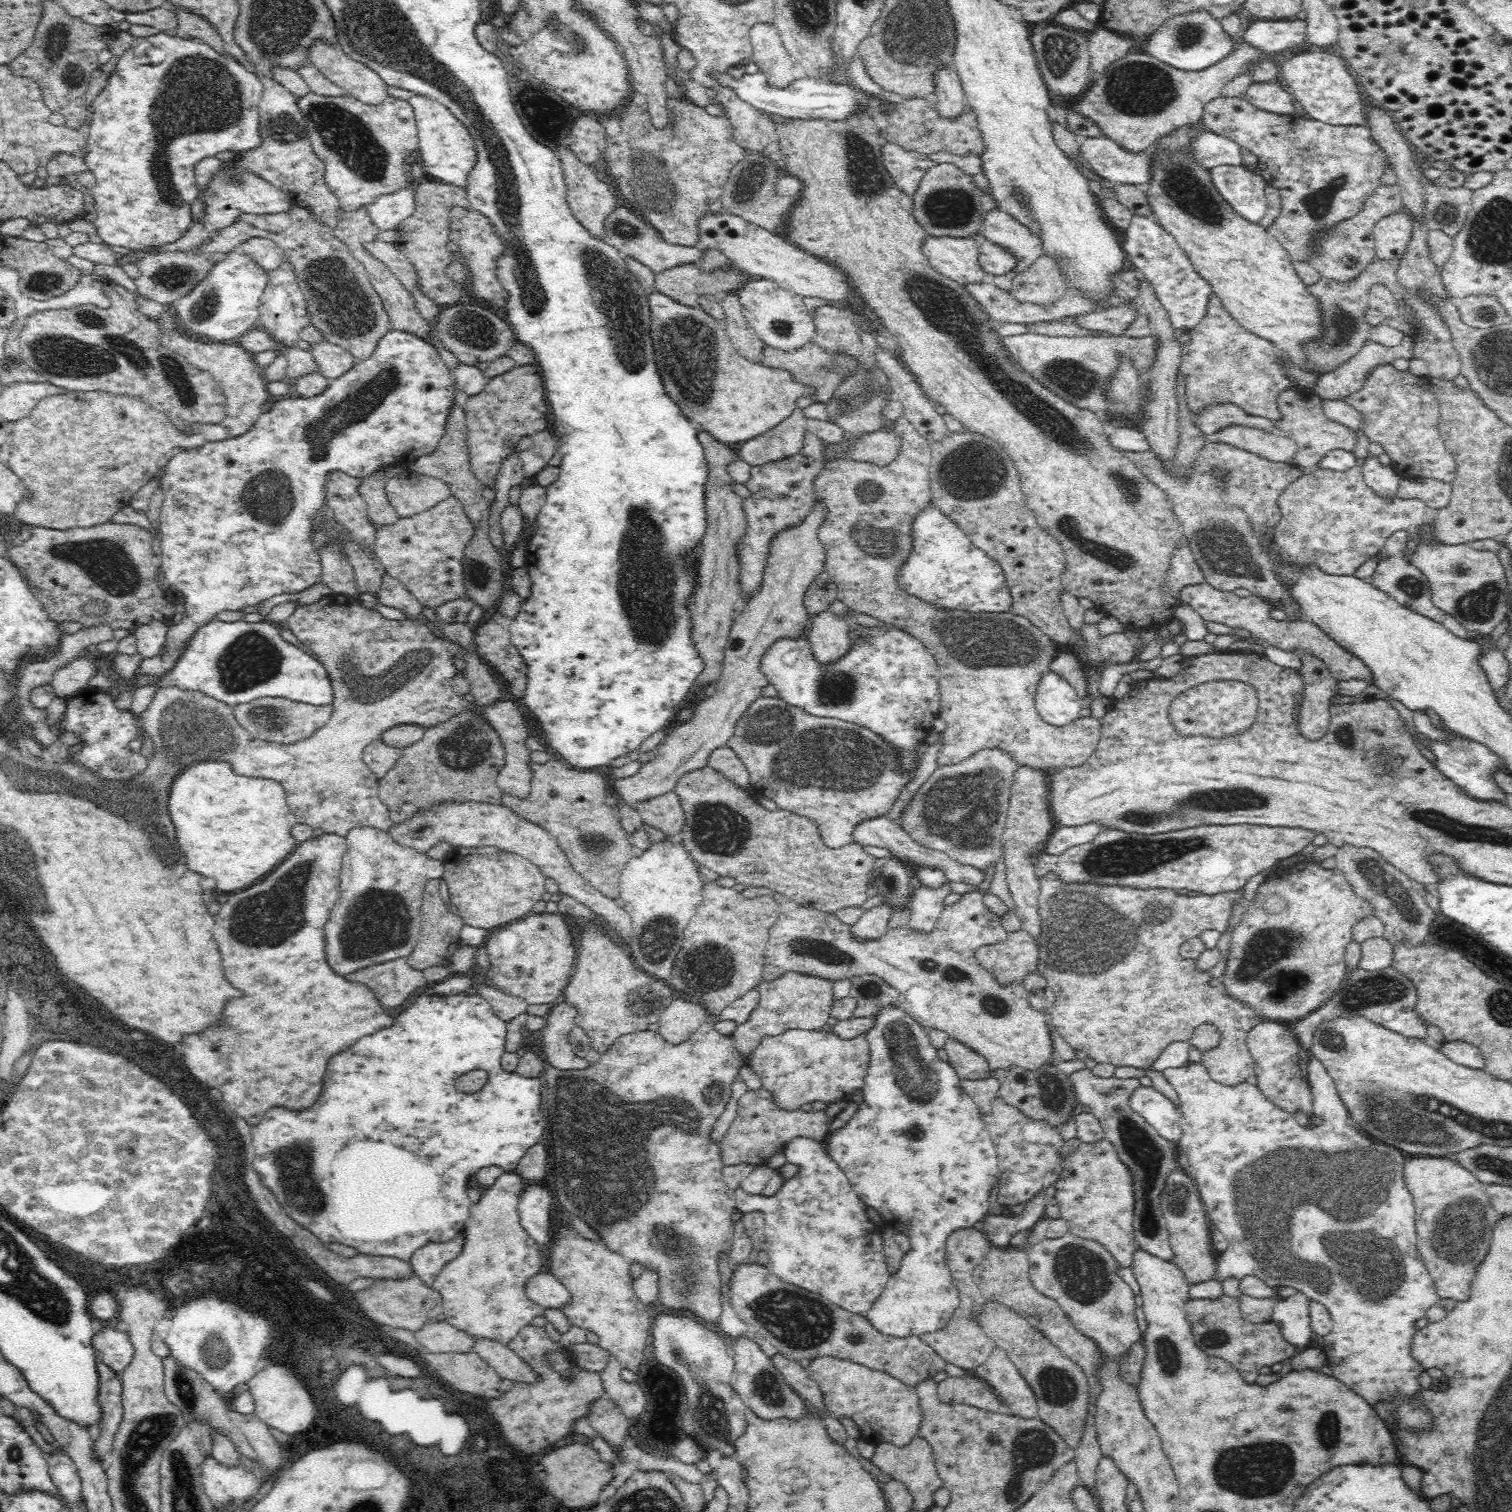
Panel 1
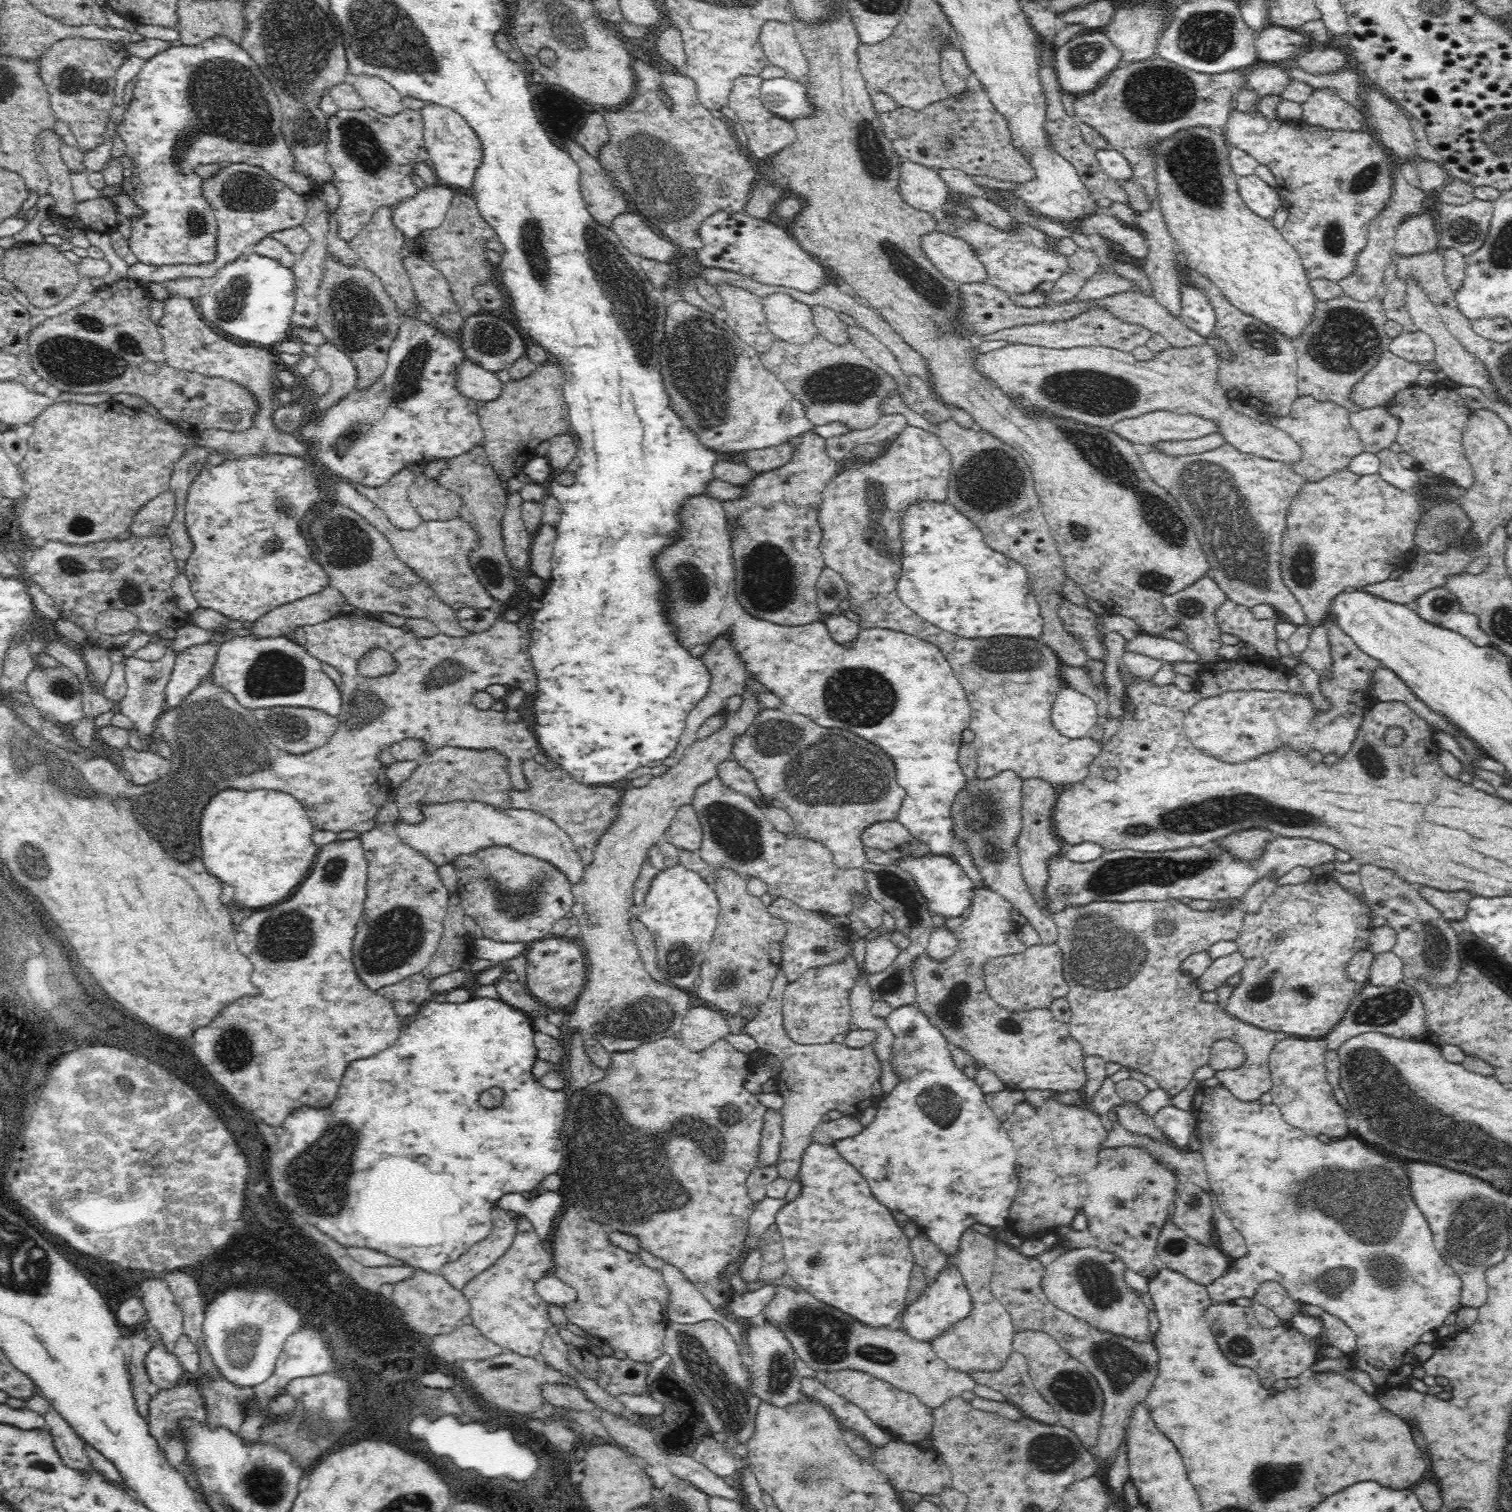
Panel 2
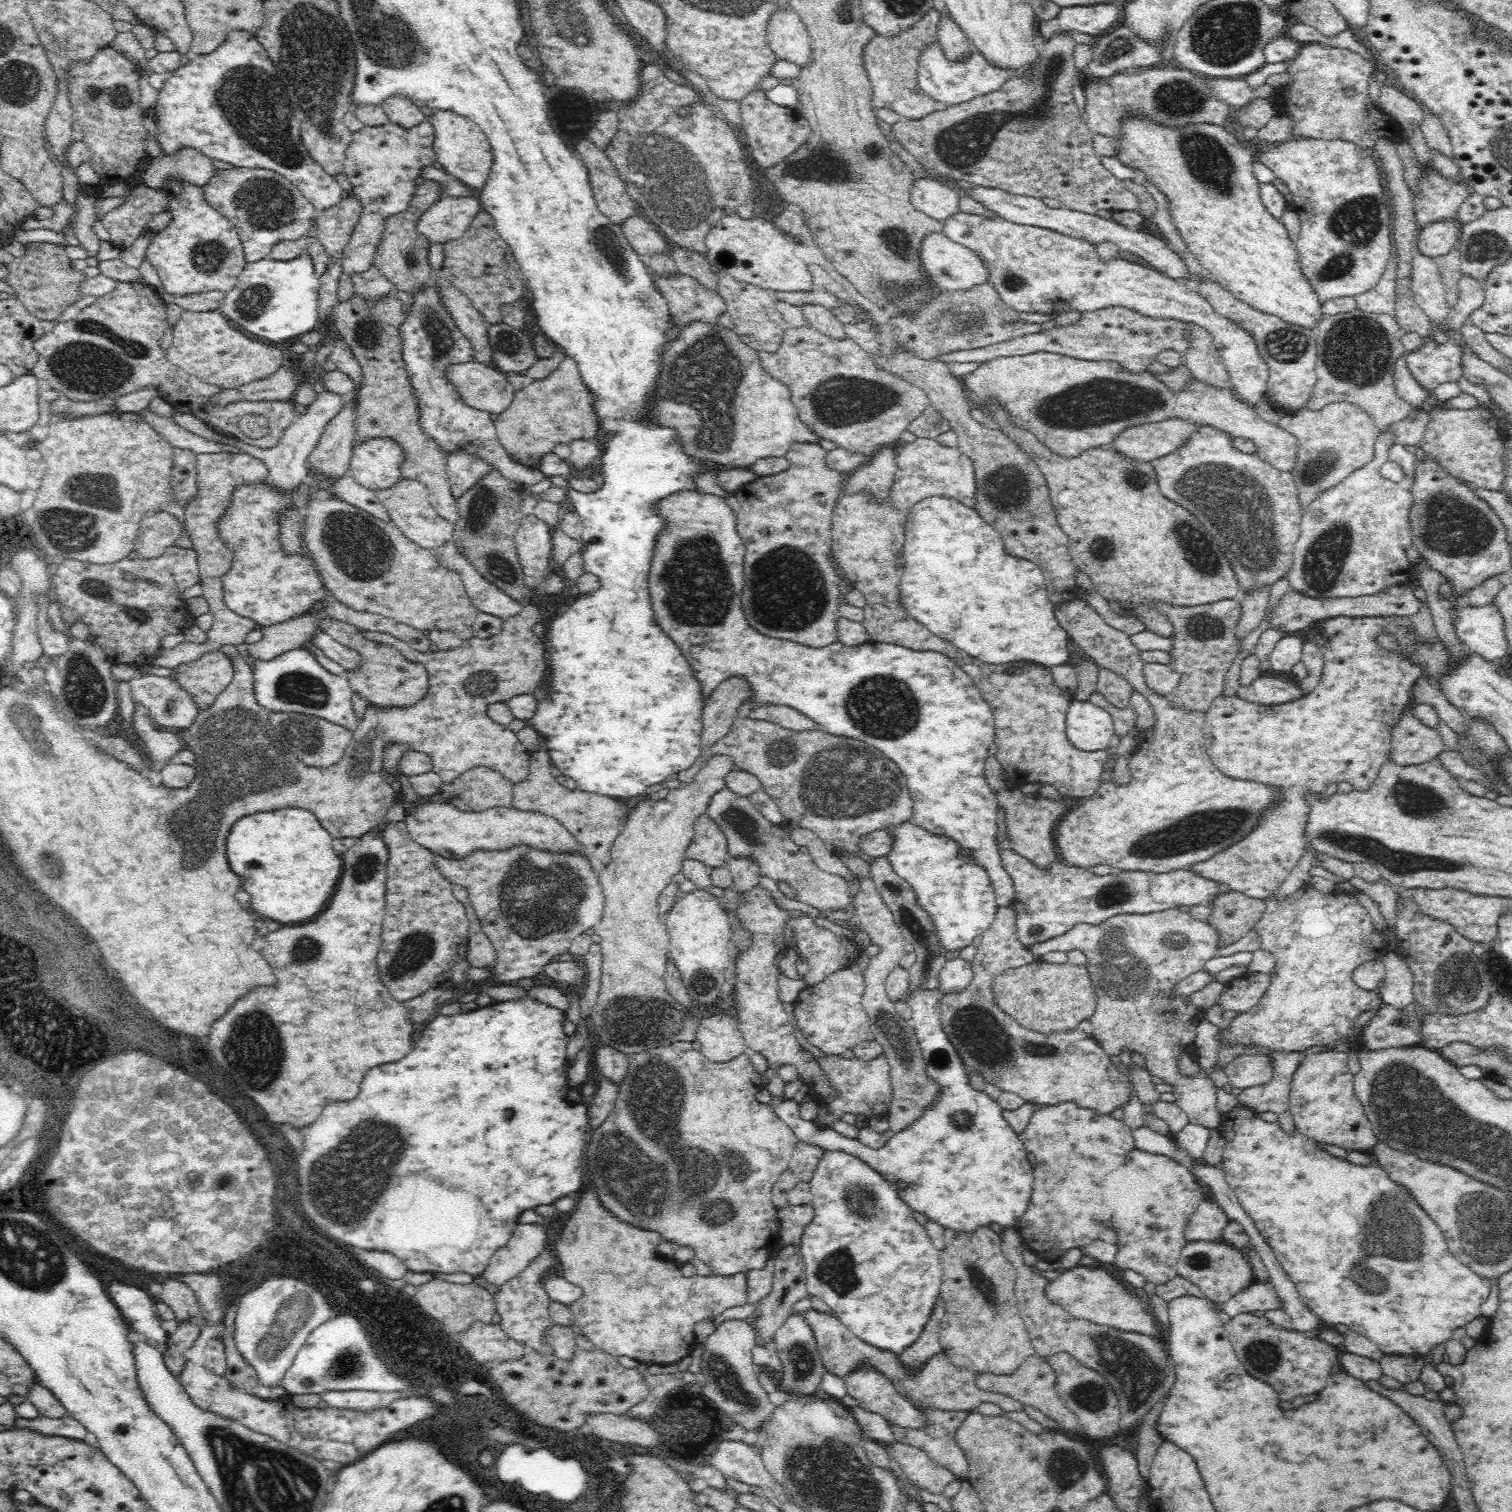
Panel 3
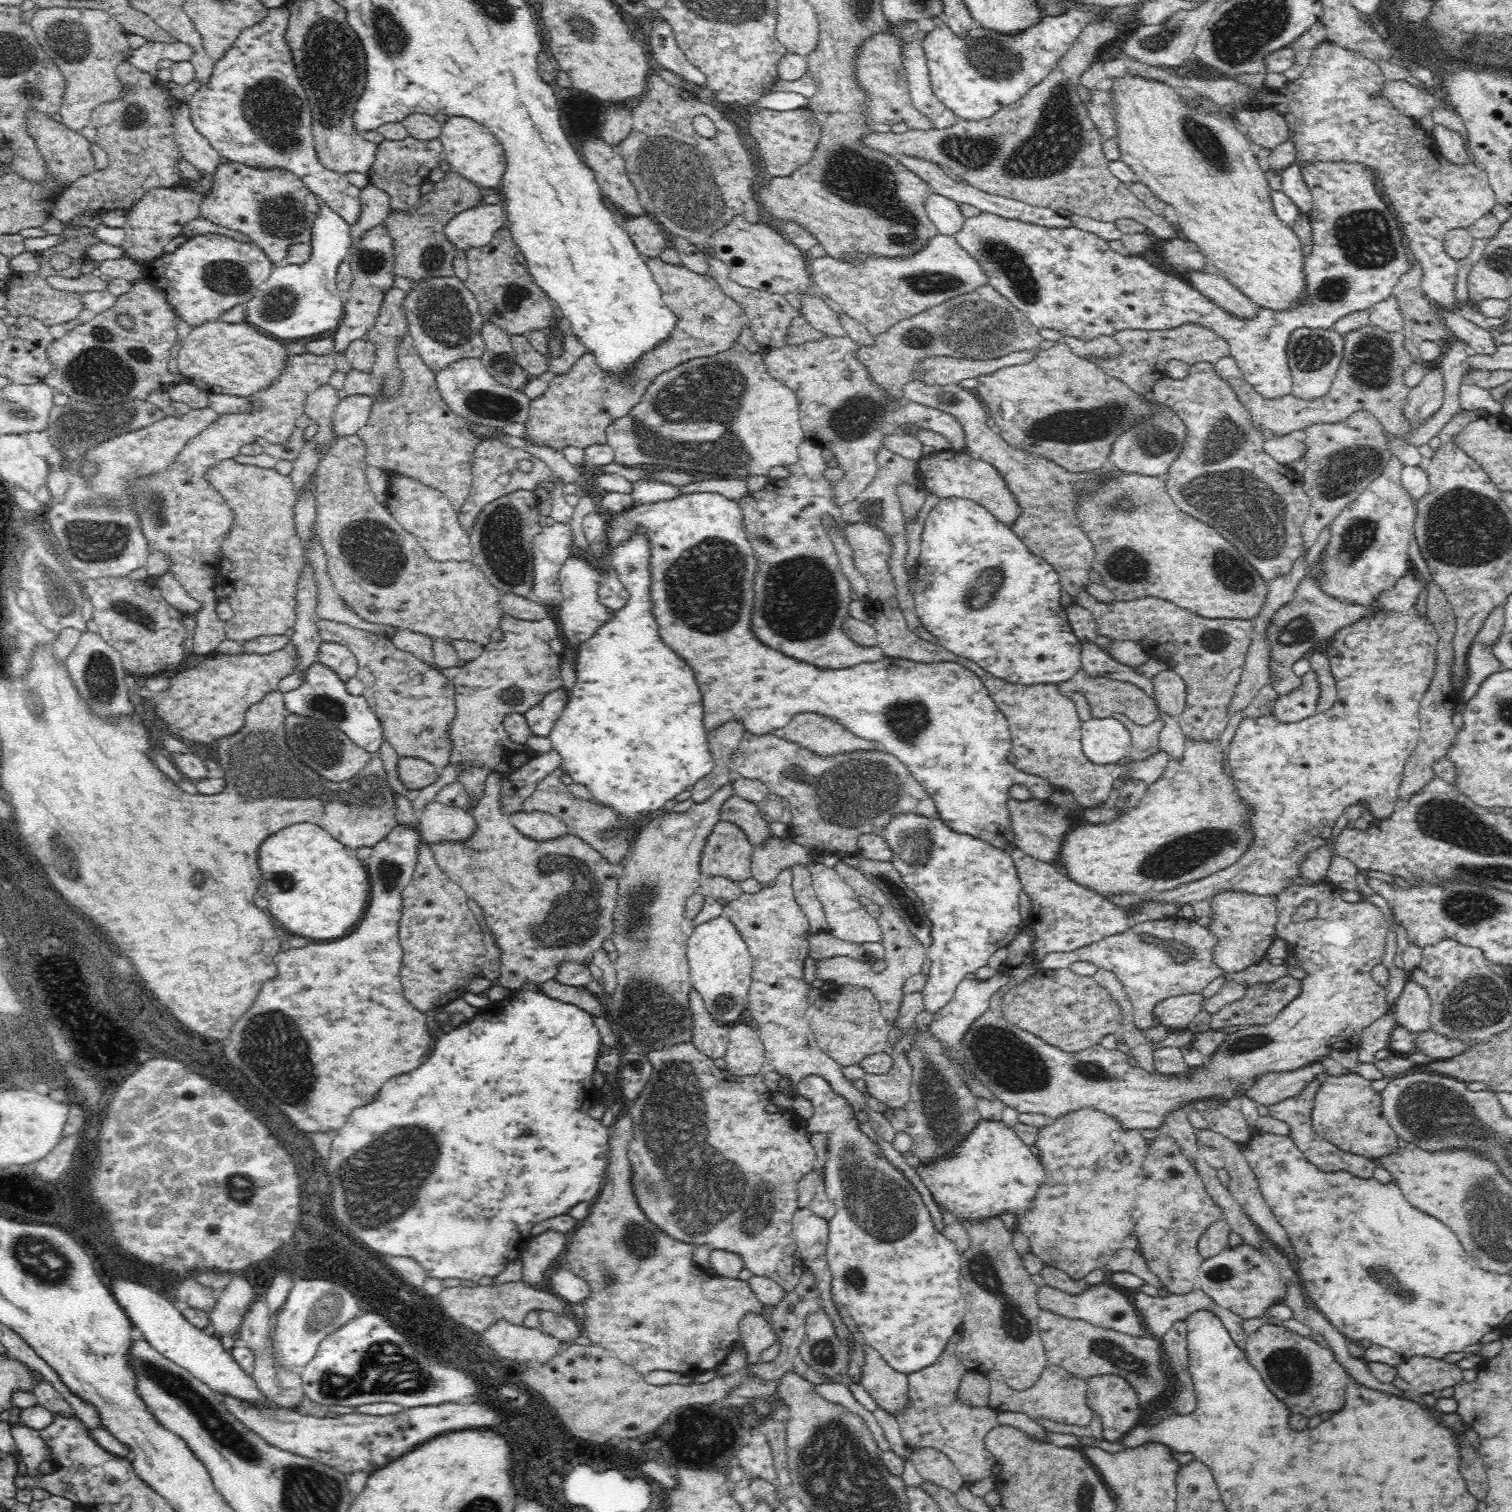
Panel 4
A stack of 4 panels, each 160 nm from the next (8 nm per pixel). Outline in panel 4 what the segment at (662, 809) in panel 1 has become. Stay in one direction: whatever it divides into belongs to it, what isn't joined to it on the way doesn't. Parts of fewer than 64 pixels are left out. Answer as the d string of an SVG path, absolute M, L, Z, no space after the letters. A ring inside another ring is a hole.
M720 819L705 838L700 856L699 871L702 875L720 875L739 882L750 878L750 859L753 846L746 840L744 833L731 822Z

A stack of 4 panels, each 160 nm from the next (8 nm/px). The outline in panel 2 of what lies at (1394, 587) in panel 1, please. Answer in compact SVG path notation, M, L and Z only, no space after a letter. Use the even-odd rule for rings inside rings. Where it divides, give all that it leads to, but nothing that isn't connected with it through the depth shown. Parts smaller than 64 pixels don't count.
M1442 585L1430 587L1420 593L1410 607L1420 618L1455 630L1477 646L1491 646L1490 636L1481 632L1478 626L1477 616L1460 610L1455 594Z

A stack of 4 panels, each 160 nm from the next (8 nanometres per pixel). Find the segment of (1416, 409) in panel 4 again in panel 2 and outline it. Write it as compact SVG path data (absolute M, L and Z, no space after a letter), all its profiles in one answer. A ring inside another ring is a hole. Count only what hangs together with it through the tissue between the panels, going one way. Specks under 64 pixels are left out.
M1403 331L1402 334L1389 338L1388 348L1394 354L1411 361L1432 361L1433 341L1423 332Z

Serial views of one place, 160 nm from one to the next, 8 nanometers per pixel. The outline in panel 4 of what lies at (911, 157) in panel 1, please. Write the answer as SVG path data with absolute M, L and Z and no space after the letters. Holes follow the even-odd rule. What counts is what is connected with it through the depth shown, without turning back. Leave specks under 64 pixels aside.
M932 191L924 200L924 208L940 234L953 236L962 228L965 217L960 211L959 203L952 198Z

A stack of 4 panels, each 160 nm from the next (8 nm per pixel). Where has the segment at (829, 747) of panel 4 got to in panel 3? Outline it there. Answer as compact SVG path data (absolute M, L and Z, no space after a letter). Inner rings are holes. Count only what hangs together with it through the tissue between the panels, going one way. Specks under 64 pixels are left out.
M773 704L770 706L756 706L748 712L750 718L756 720L767 720L774 724L782 725L783 727L790 727L790 729L804 730L804 729L818 729L818 726L804 714L781 704Z

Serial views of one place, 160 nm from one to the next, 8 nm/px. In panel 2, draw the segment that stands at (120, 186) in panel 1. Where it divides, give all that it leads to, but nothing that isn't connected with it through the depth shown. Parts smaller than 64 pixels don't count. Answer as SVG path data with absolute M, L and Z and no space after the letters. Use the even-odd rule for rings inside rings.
M215 36L212 38L207 38L205 41L196 43L195 45L185 45L182 43L182 46L171 46L168 45L165 49L162 49L161 51L158 51L157 53L154 53L151 57L148 57L148 60L144 60L142 62L142 66L140 66L140 70L138 70L138 76L135 78L134 82L134 88L132 88L132 98L128 100L128 102L122 103L121 106L117 106L116 108L117 114L113 117L115 126L115 135L114 135L114 144L115 144L115 157L112 160L112 163L115 160L118 160L118 165L120 165L120 170L122 170L122 180L120 180L120 188L122 188L121 194L126 196L134 206L138 206L140 210L142 210L142 214L138 214L138 216L130 216L128 218L128 224L130 224L130 230L128 230L128 236L126 236L126 244L128 244L128 248L132 250L134 253L134 256L138 258L140 262L144 263L152 263L154 265L159 265L162 263L199 263L200 261L211 261L213 259L213 256L215 255L215 249L216 249L216 234L218 232L216 231L216 225L215 225L215 216L213 216L212 208L209 206L209 203L206 201L206 198L203 196L203 192L201 189L201 184L203 180L201 177L196 174L195 169L199 165L209 164L209 163L221 163L221 162L227 162L227 163L240 163L240 164L246 164L251 166L259 167L260 169L263 169L265 172L268 172L268 174L272 174L272 177L275 179L278 179L281 182L284 182L285 185L287 185L292 190L296 190L296 193L301 194L302 197L304 197L306 200L310 200L313 196L317 196L318 190L315 191L315 188L317 188L314 183L312 183L312 180L306 181L302 175L296 175L294 171L292 171L292 162L294 160L291 160L292 153L290 152L289 146L286 143L286 138L282 135L282 116L281 116L281 108L279 107L278 101L277 101L277 95L274 92L274 89L272 88L272 85L270 84L270 81L260 72L260 69L258 68L258 65L249 57L247 54L242 50L238 44L234 44L231 40L228 40L226 37L222 36Z

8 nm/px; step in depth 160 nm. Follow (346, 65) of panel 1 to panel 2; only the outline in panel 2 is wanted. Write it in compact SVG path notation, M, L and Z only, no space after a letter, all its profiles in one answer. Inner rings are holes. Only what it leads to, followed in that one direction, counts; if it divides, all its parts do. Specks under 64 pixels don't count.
M368 73L346 74L346 82L352 84L366 107L384 115L396 114L404 108L401 94L384 79Z

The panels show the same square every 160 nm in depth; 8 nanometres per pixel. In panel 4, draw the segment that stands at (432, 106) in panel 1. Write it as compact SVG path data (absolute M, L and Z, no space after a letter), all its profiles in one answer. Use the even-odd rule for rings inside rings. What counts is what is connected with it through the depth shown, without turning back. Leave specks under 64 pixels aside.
M449 116L440 127L442 159L452 170L479 187L496 187L506 168L505 152L496 137L482 124L468 117Z

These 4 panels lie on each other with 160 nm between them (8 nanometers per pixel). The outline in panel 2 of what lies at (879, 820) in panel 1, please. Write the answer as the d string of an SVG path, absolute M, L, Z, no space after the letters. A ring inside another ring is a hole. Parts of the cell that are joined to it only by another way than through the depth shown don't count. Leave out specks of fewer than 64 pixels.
M882 821L867 826L861 834L864 846L895 854L898 850L917 845L917 840L903 824L896 821Z

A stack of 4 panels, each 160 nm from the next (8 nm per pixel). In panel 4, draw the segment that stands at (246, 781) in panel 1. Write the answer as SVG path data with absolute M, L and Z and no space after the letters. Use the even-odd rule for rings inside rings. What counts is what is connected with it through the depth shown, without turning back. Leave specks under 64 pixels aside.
M312 822L284 825L260 838L256 850L256 864L262 876L262 896L268 900L266 911L280 925L294 934L315 941L334 940L344 936L361 917L367 899L367 876L362 860L353 849L338 842L327 830Z

